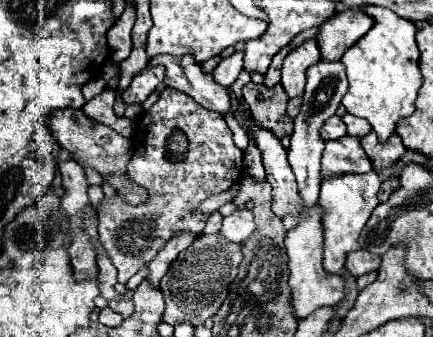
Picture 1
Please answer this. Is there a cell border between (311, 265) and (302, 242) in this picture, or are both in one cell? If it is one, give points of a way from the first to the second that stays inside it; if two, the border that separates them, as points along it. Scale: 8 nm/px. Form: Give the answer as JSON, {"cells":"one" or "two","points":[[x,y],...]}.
{"cells":"one","points":[[301,253]]}

